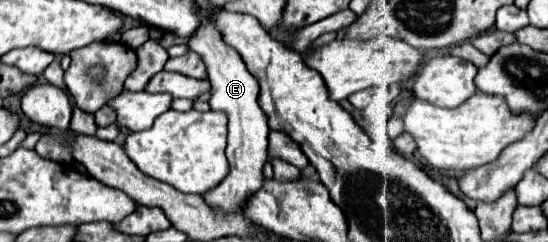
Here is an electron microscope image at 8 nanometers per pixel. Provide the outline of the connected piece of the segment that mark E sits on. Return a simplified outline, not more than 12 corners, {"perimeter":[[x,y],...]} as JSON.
{"perimeter":[[212,24],[190,38],[210,110],[228,118],[228,176],[204,194],[238,212],[264,180],[268,122],[258,82]]}

